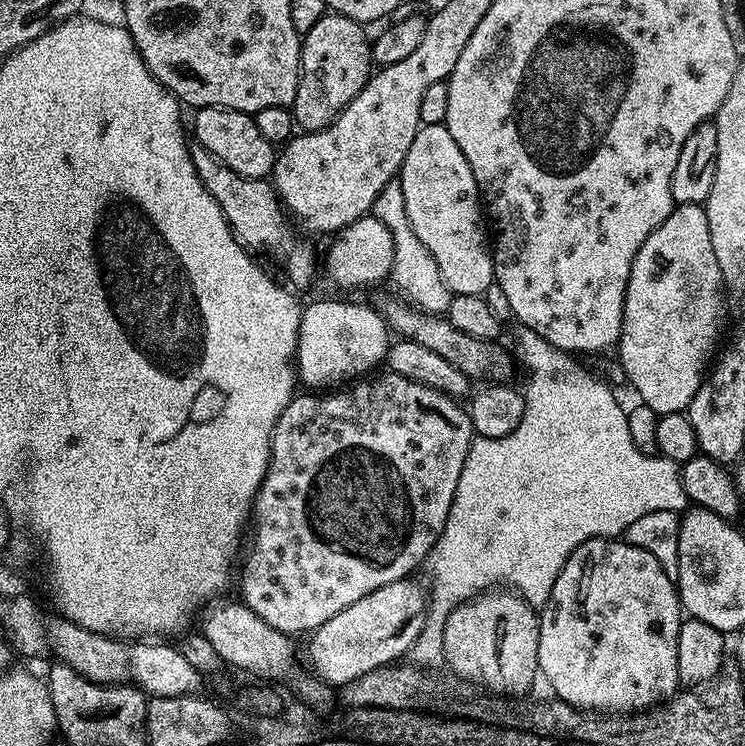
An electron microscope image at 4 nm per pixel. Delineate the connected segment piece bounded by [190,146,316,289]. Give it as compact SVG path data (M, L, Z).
M193 147L190 158L194 162L196 176L202 182L202 186L206 186L212 198L218 202L220 214L226 218L228 230L234 234L237 242L241 242L248 250L269 248L273 258L288 271L289 278L297 284L295 287L297 289L306 287L316 276L316 252L303 240L305 239L303 235L300 237L292 233L293 225L287 211L281 205L275 187L267 179L246 178L230 170L205 148Z

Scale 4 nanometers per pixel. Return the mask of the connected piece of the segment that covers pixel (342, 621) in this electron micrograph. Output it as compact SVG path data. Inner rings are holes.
M416 578L395 580L338 610L330 622L322 622L307 637L308 660L317 672L313 673L329 686L341 686L376 667L407 657L420 637L430 607L429 593L421 584Z

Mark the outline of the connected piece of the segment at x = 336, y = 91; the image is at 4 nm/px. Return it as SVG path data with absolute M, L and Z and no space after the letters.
M326 14L308 32L300 45L298 90L290 109L295 123L303 131L318 132L329 124L366 86L374 71L370 36L355 20Z

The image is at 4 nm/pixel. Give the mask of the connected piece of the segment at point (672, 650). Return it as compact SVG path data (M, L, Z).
M599 536L593 540L582 542L570 554L566 566L558 574L558 582L554 582L554 590L550 590L550 598L544 603L539 613L540 633L538 634L538 662L540 672L548 679L556 695L581 710L595 710L600 714L635 714L641 710L655 708L676 695L681 687L678 674L678 630L682 623L680 593L676 591L673 580L666 576L662 566L654 556L638 546L628 544L624 538L605 538Z

